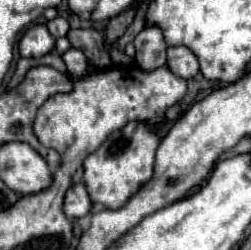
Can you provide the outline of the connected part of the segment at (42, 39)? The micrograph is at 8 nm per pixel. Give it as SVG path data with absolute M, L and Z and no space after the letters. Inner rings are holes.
M44 24L30 26L18 42L20 56L24 56L24 58L40 58L40 56L48 54L52 48L54 48L54 38L50 36L50 32L46 30Z

